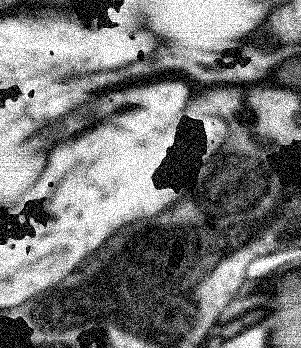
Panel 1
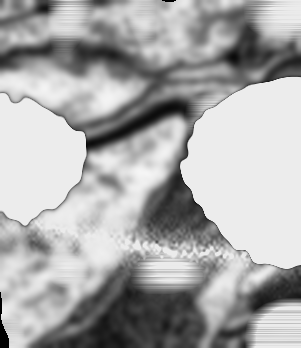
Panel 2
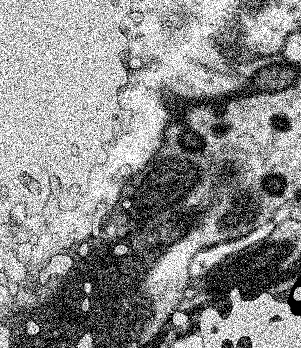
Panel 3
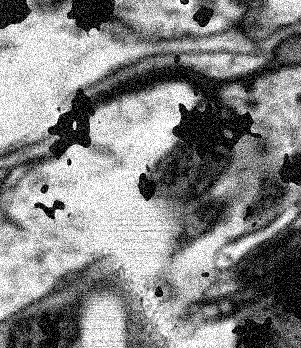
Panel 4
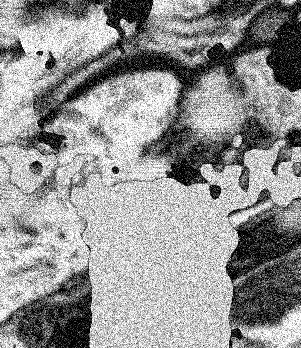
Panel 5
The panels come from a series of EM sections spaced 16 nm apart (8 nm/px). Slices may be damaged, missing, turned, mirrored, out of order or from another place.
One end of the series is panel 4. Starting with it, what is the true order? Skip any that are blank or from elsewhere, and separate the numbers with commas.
4, 3, 2, 5, 1

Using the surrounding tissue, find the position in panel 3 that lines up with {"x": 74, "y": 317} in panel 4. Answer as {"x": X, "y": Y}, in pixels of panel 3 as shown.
{"x": 49, "y": 319}

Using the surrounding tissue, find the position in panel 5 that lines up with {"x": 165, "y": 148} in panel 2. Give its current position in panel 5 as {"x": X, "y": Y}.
{"x": 154, "y": 104}

